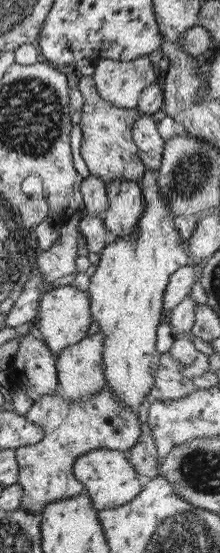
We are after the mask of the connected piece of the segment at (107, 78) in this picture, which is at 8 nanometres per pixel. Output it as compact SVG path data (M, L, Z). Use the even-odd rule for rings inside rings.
M147 56L132 60L95 60L92 78L96 92L107 103L119 109L134 109L141 90L155 82L153 68Z

